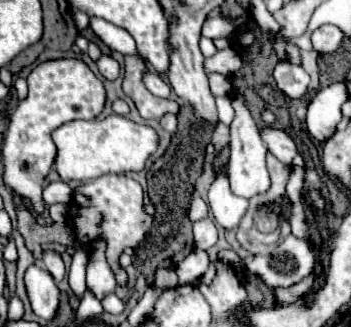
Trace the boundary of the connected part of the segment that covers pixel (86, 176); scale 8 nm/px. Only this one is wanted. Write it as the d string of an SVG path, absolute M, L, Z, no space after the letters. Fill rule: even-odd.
M109 114L103 120L73 120L53 132L53 142L59 150L55 170L61 180L93 180L101 174L141 172L147 158L157 150L159 136L151 126L137 124L125 116Z

